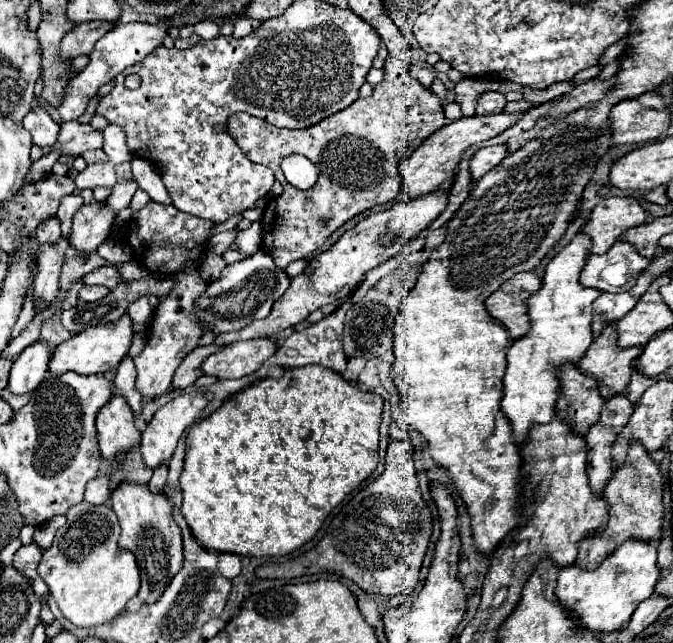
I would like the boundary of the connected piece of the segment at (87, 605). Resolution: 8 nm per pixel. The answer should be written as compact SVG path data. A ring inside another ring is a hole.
M82 501L68 509L66 519L68 519L66 525L60 527L54 537L54 545L42 555L42 561L38 565L38 575L46 581L52 597L56 599L66 619L70 619L76 627L94 627L104 621L110 621L112 617L116 617L116 613L124 611L126 603L140 589L140 571L134 555L118 547L120 525L116 513L108 505L90 505Z

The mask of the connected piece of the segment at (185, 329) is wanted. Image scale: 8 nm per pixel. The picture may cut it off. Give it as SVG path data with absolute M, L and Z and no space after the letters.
M150 201L132 215L124 229L124 243L132 249L132 259L152 273L162 273L174 279L172 291L168 295L162 295L158 307L154 309L148 343L144 345L144 351L134 359L138 371L136 387L144 399L154 399L170 391L174 371L204 335L204 327L194 315L194 303L200 295L204 295L208 287L208 283L198 275L198 259L206 251L206 243L212 237L214 225L214 221L180 213L172 205Z

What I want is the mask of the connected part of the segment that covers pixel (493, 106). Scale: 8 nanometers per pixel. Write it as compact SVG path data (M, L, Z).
M484 93L476 105L476 115L492 115L492 113L500 113L506 107L506 97L500 93Z

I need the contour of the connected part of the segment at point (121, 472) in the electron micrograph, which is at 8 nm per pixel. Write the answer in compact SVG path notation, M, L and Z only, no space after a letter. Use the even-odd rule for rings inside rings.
M134 445L126 457L126 461L122 465L118 465L112 473L110 473L110 491L122 483L122 481L130 481L130 483L142 483L146 485L152 477L152 469L144 463L142 453L140 453L140 445Z

